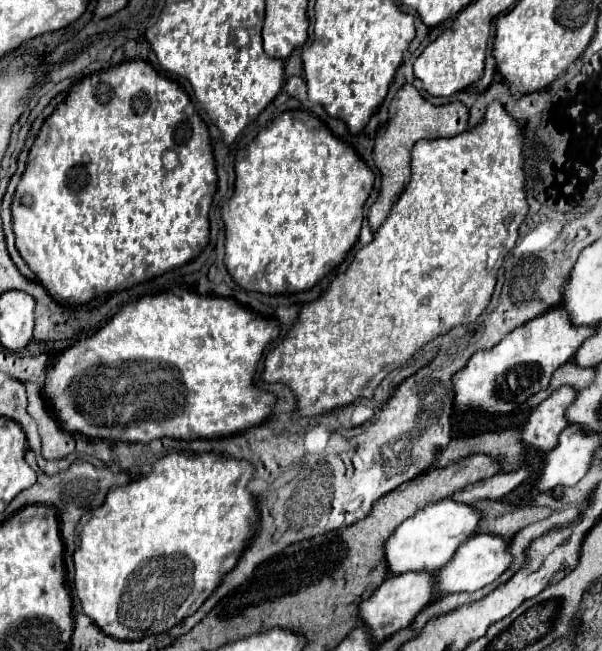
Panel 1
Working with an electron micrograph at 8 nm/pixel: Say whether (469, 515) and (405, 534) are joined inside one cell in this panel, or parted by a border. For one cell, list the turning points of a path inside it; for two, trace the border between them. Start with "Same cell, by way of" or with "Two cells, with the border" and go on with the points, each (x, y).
Same cell, by way of (459, 523)

